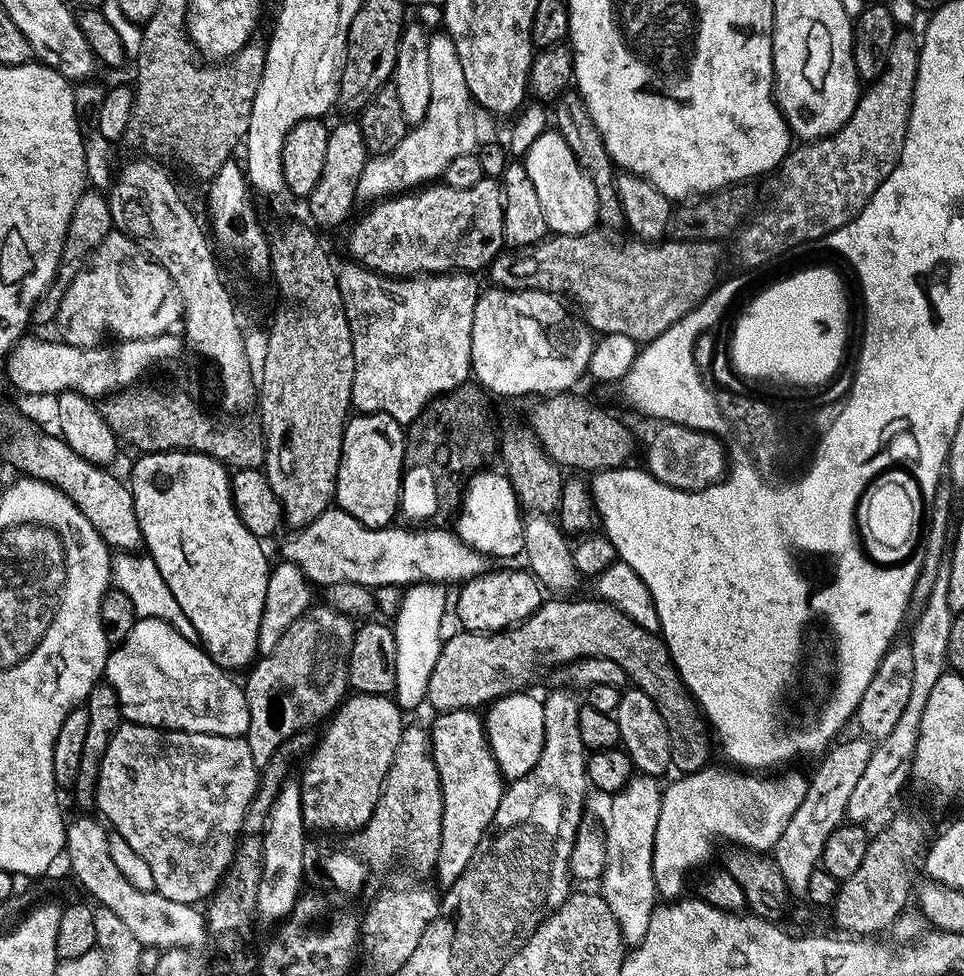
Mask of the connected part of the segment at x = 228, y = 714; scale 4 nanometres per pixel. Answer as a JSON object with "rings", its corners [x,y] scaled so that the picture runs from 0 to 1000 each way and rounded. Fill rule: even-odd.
{"rings":[[[145,633],[124,660],[112,669],[108,693],[122,711],[129,738],[134,742],[150,742],[179,750],[209,750],[227,754],[253,754],[259,744],[259,727],[255,727],[253,706],[240,697],[233,685],[225,682],[204,657],[189,654],[180,641],[164,633]]]}

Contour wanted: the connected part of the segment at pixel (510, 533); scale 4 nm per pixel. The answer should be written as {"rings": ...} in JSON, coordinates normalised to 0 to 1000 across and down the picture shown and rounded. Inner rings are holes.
{"rings":[[[498,482],[485,493],[475,528],[472,530],[474,533],[471,544],[479,556],[485,557],[490,564],[503,572],[535,569],[538,571],[544,564],[541,517],[531,500],[530,492],[526,487],[516,484]]]}

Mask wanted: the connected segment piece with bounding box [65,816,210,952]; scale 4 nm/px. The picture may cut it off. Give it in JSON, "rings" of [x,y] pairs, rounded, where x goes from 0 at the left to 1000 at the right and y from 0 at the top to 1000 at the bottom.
{"rings":[[[81,836],[67,845],[67,873],[73,879],[74,897],[96,919],[93,920],[127,942],[127,945],[138,955],[139,961],[143,962],[146,970],[164,970],[169,973],[192,971],[198,975],[206,975],[205,973],[213,968],[216,969],[218,960],[213,938],[202,927],[177,923],[160,912],[143,912],[142,909],[136,908],[135,904],[128,899],[127,891],[119,886],[118,879],[114,878],[113,853],[111,849],[108,850],[109,845],[103,839],[100,840],[91,836]]]}

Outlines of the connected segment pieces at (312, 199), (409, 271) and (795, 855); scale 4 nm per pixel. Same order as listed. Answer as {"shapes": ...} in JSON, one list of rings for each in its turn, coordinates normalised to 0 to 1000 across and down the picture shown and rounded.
{"shapes":[[[[368,122],[357,123],[354,127],[344,127],[340,136],[338,164],[335,167],[333,181],[329,190],[317,202],[320,217],[324,220],[325,231],[333,230],[336,234],[349,234],[371,209],[369,196],[377,170],[383,164],[382,151],[378,149],[376,133]]],[[[501,182],[494,186],[488,194],[468,193],[461,186],[452,186],[447,191],[437,192],[435,195],[422,196],[416,200],[409,200],[406,203],[396,204],[387,208],[383,212],[382,218],[370,227],[365,234],[365,239],[361,242],[361,254],[365,257],[364,265],[372,268],[377,274],[392,279],[396,283],[405,283],[408,285],[426,285],[428,283],[438,283],[441,281],[457,281],[457,280],[497,280],[497,275],[505,276],[516,262],[524,257],[525,251],[523,247],[523,199],[518,188],[515,189],[507,182]]],[[[899,756],[891,757],[872,757],[855,772],[848,782],[852,783],[848,785],[846,792],[841,792],[836,818],[832,818],[832,826],[824,830],[824,838],[815,842],[815,850],[811,850],[811,859],[807,859],[803,880],[807,891],[811,891],[811,900],[815,900],[815,908],[823,919],[836,919],[836,904],[840,904],[840,895],[844,895],[850,886],[857,859],[865,855],[868,846],[877,843],[882,814],[885,813],[890,797],[897,792],[907,765],[906,759]]]]}

